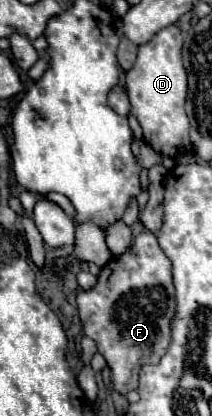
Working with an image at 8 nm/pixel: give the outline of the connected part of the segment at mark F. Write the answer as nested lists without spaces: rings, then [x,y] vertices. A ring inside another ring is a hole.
[[[142,231],[132,247],[108,261],[98,275],[98,283],[78,293],[80,321],[88,337],[98,345],[108,367],[112,369],[112,389],[126,393],[132,369],[140,365],[156,365],[172,343],[172,321],[176,317],[176,297],[172,283],[172,263],[160,249],[150,231]]]

